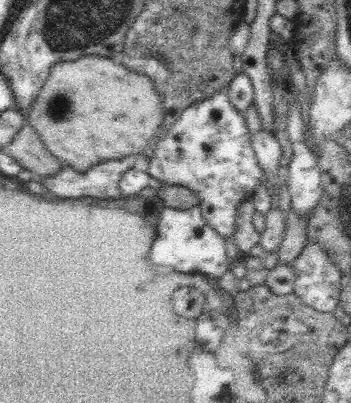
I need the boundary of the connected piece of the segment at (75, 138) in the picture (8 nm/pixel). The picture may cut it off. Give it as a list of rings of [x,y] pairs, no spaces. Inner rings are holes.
[[[98,55],[82,56],[78,61],[61,61],[52,66],[34,103],[27,110],[27,121],[44,141],[47,150],[76,171],[84,173],[100,161],[120,159],[148,149],[162,129],[164,110],[152,81],[142,73],[130,73],[124,65]]]

